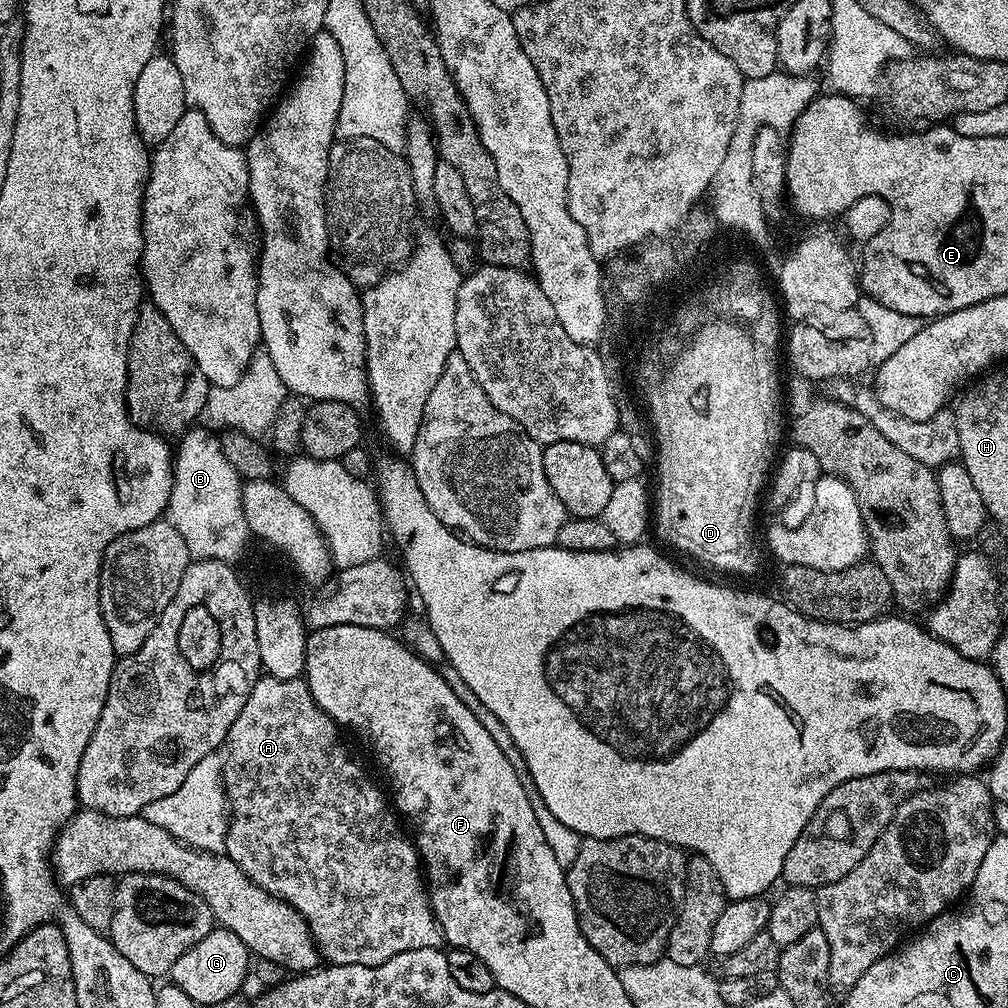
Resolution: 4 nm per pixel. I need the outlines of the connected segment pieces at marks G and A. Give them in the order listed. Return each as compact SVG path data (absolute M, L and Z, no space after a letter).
M218 926L205 938L202 938L200 942L191 947L186 954L179 956L178 961L175 962L169 972L169 977L171 983L176 984L198 1006L220 1004L241 988L248 972L248 960L250 961L250 953L242 940L227 928Z
M267 674L256 681L254 690L250 690L250 698L246 698L246 706L242 706L242 714L234 718L234 726L230 726L224 757L224 793L228 796L228 833L224 843L226 855L241 868L258 886L262 886L272 896L285 900L289 906L308 924L316 938L316 946L320 955L329 965L357 964L358 966L374 966L402 954L406 950L422 950L423 948L440 948L444 944L444 935L436 923L432 913L432 901L428 898L426 872L422 867L420 853L411 835L404 833L401 817L390 803L385 789L375 784L368 777L368 772L352 757L352 752L340 741L341 725L331 720L314 702L308 689L308 681L303 678L283 680Z

